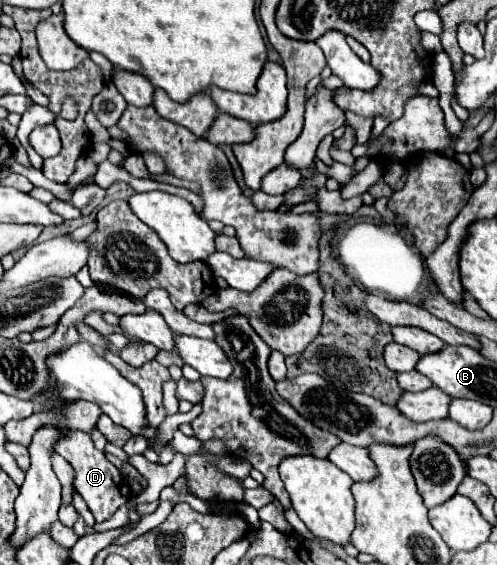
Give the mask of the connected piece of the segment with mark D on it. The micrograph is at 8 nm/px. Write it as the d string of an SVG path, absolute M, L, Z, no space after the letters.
M65 429L61 431L61 437L55 441L55 451L67 461L71 463L73 471L75 471L75 479L73 479L73 485L75 489L81 493L81 497L85 499L89 511L93 513L95 521L101 523L105 519L109 519L119 505L123 505L127 499L129 499L129 487L125 483L119 483L117 485L117 479L125 479L119 469L105 457L105 453L97 451L93 441L91 441L91 435L89 433L83 433L83 431L71 431L71 429Z

